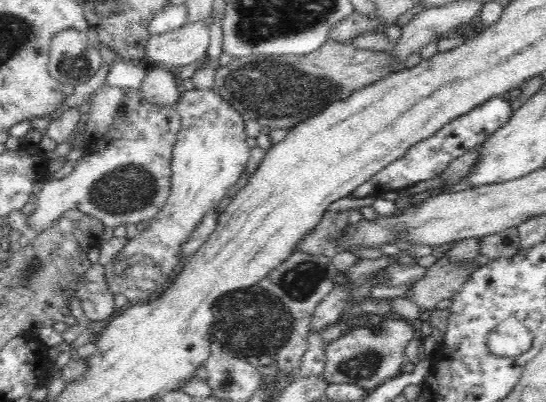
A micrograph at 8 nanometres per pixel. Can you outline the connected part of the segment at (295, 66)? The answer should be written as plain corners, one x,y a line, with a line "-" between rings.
328,40
320,49
305,56
259,56
251,55
234,59
226,66
219,66
215,71
215,81
212,90
228,101
247,119
254,119
262,127
289,130
307,118
317,114
335,101
346,100
358,89
380,80
387,73
399,71
399,64
390,51
375,51
357,49
348,44

